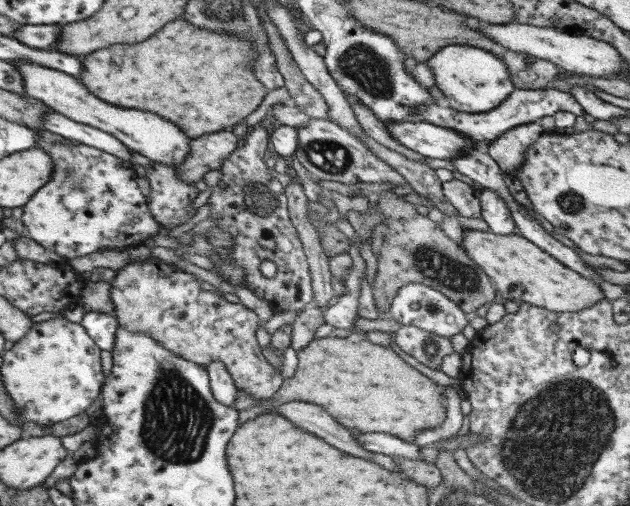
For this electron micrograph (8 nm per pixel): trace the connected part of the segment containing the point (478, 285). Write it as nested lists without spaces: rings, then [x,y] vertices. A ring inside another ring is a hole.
[[[389,190],[380,194],[379,203],[368,212],[379,212],[383,223],[388,226],[387,239],[381,245],[377,273],[372,283],[373,299],[378,310],[388,314],[398,291],[411,282],[419,282],[444,293],[470,318],[485,303],[493,303],[496,287],[483,268],[476,265],[458,243],[447,237],[437,223],[420,215],[414,205]]]

